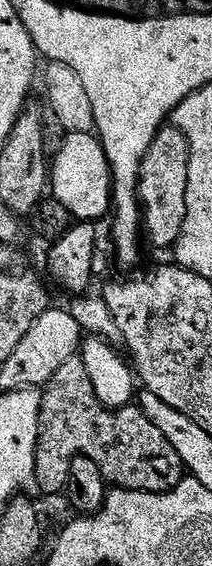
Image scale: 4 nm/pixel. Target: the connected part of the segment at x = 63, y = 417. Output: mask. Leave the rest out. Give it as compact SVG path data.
M82 355L69 358L57 374L42 389L43 401L39 415L39 433L37 434L37 450L35 451L35 484L45 495L51 496L54 492L62 493L67 486L67 471L69 462L74 456L93 458L106 478L108 485L117 488L128 488L130 492L170 492L185 479L185 469L177 450L145 418L142 408L128 406L109 410L97 398L97 390L93 390L93 382L85 371L85 362Z

